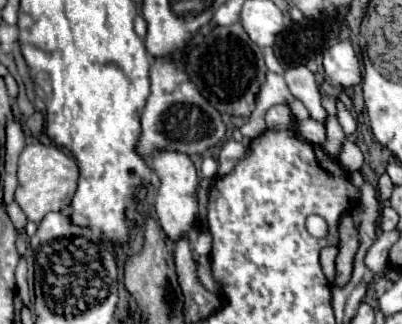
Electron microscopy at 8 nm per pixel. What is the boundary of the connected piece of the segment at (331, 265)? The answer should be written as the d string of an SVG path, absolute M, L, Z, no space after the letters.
M327 246L327 248L321 250L321 266L323 266L323 272L325 272L329 282L335 280L335 254L337 252L339 250L333 248L333 246Z

